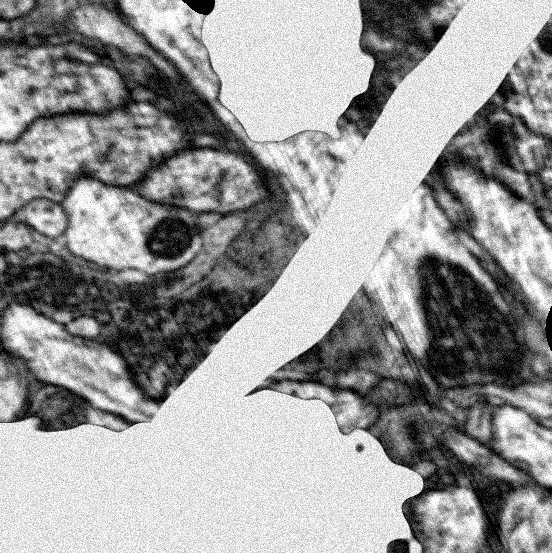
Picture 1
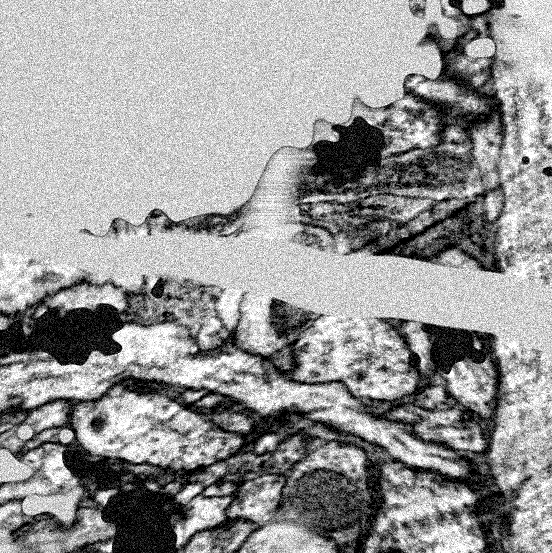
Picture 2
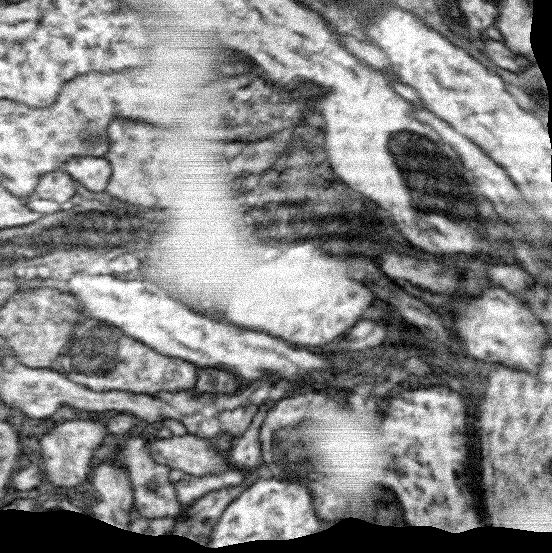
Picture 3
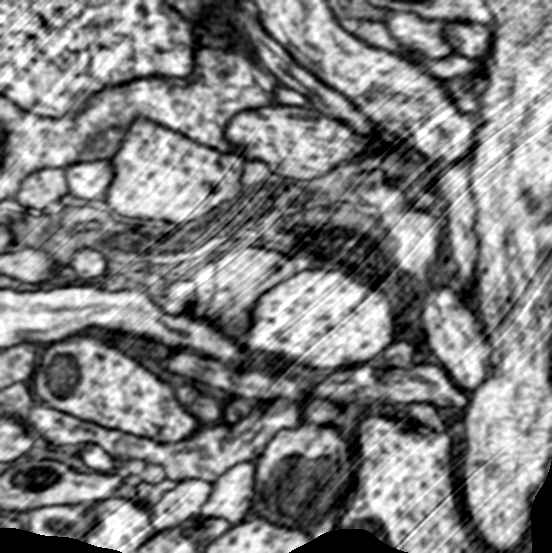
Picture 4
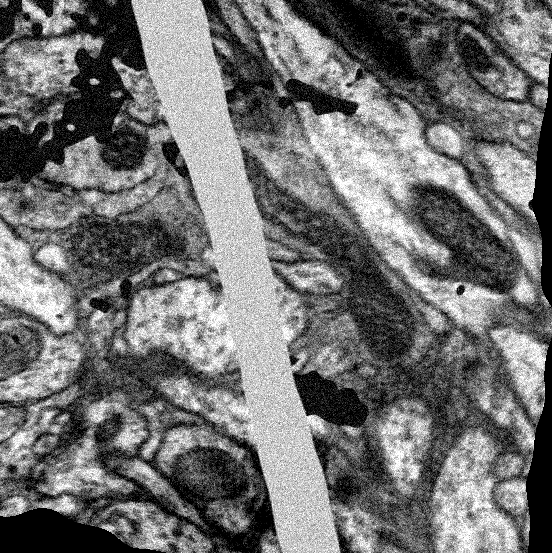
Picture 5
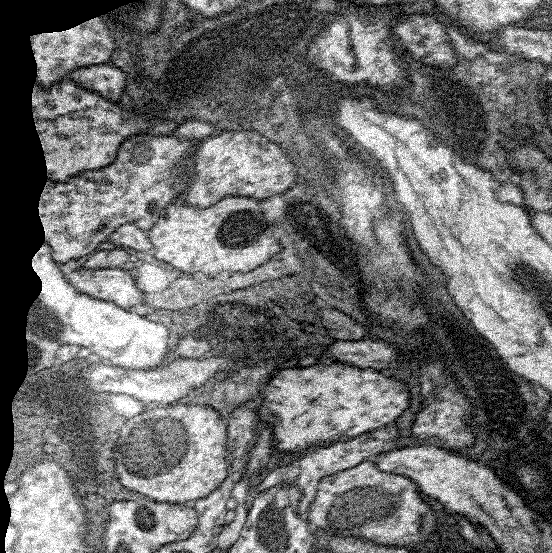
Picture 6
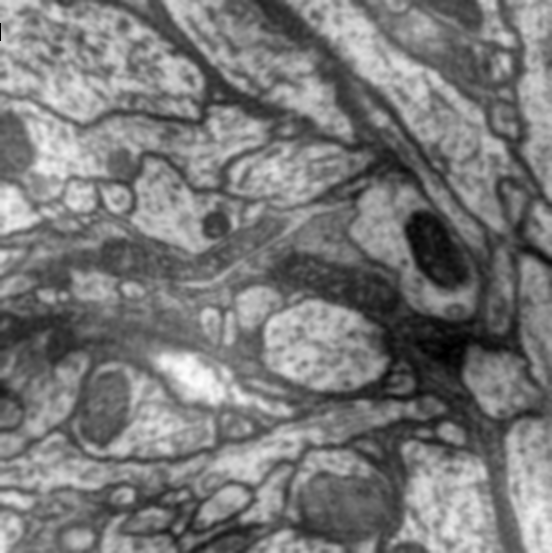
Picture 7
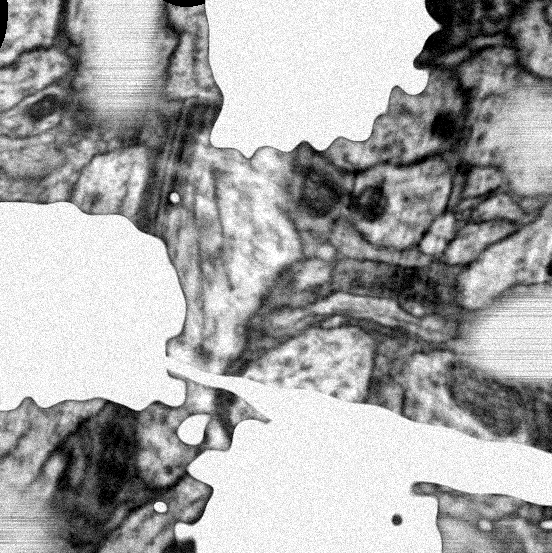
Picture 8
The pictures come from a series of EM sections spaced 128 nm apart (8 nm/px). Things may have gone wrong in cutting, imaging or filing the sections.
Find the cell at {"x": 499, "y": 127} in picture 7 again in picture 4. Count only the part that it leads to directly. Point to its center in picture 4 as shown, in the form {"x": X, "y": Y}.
{"x": 466, "y": 89}

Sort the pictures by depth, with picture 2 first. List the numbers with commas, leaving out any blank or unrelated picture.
2, 4, 7, 3, 1, 5, 6, 8

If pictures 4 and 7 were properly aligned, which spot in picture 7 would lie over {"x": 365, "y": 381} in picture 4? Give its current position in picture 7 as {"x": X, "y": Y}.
{"x": 389, "y": 402}

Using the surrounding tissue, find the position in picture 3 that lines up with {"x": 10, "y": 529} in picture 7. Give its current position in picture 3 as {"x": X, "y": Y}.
{"x": 15, "y": 446}

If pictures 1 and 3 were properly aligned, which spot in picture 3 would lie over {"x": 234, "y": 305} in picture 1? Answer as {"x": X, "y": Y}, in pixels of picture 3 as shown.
{"x": 264, "y": 226}

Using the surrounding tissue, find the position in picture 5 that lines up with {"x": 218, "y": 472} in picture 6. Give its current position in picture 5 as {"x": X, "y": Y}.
{"x": 54, "y": 385}

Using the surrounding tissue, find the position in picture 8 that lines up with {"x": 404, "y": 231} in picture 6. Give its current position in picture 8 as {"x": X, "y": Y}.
{"x": 196, "y": 179}

